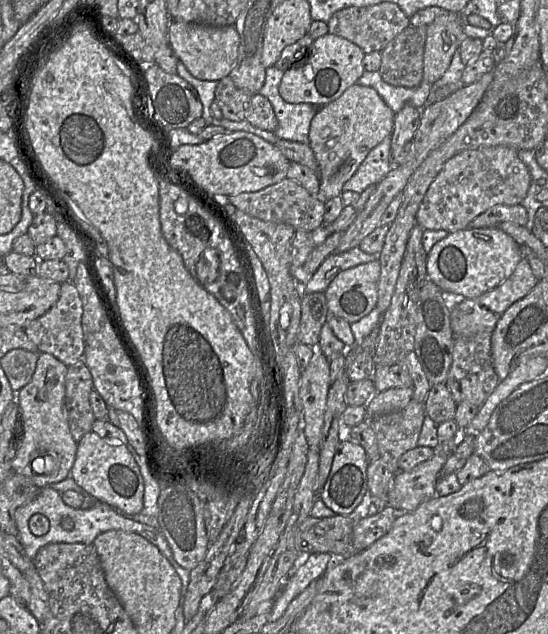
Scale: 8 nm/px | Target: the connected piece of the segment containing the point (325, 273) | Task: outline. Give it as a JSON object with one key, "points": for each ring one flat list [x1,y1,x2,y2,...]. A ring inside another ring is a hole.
{"points":[[359,247,345,252,334,252,322,262,306,284,301,284,302,296,307,293,324,292,341,271,378,259,379,254,366,253]]}

